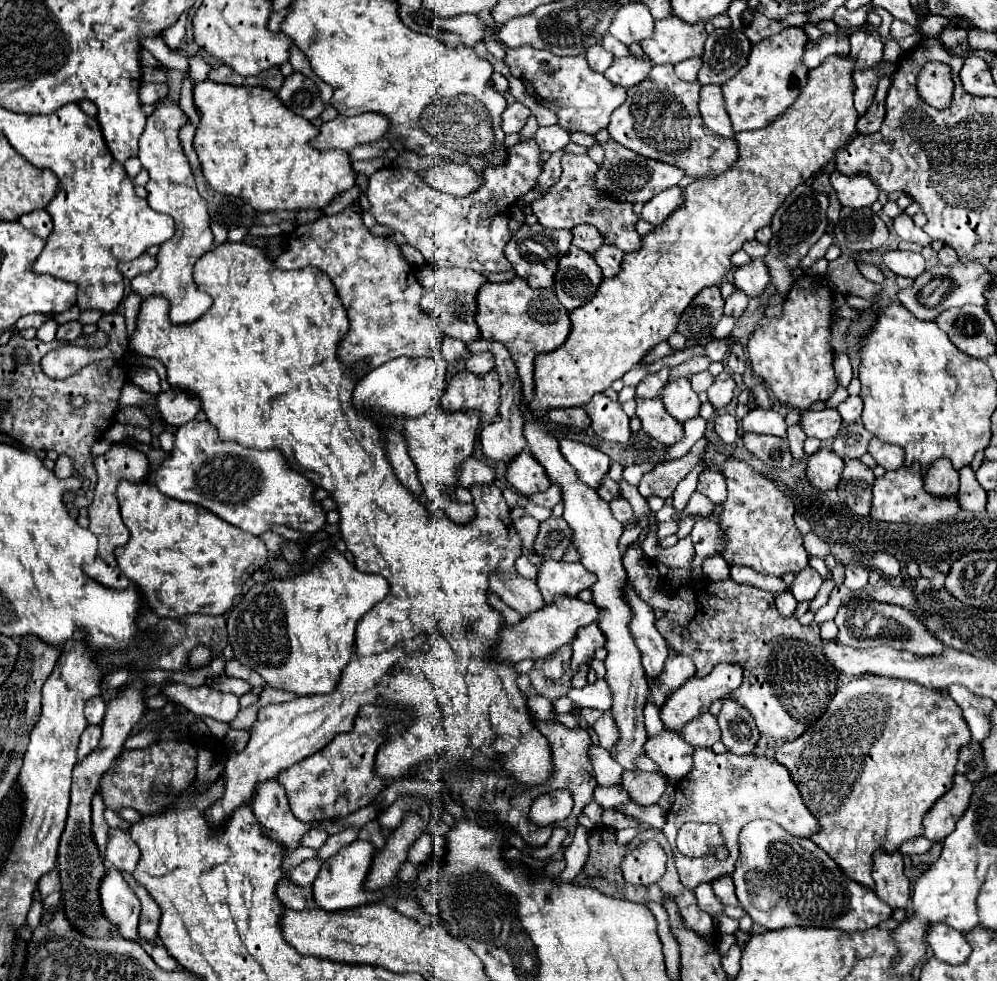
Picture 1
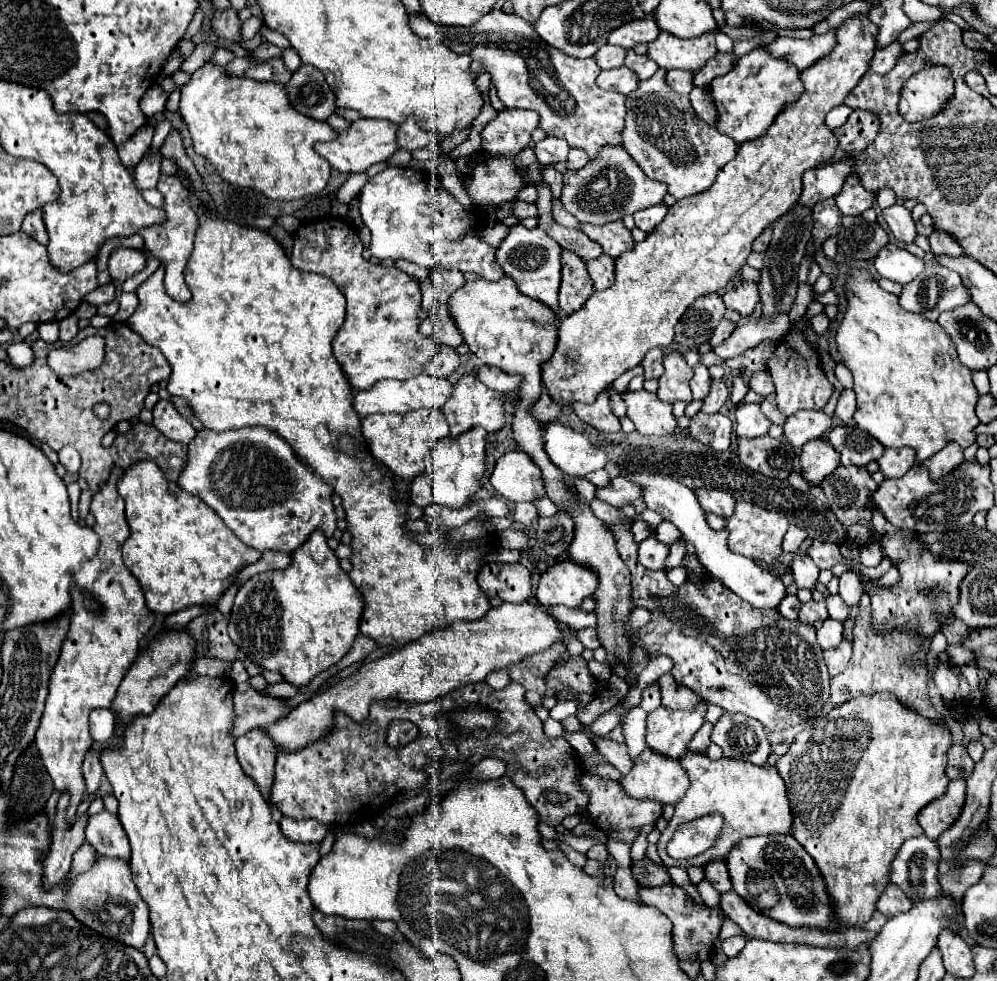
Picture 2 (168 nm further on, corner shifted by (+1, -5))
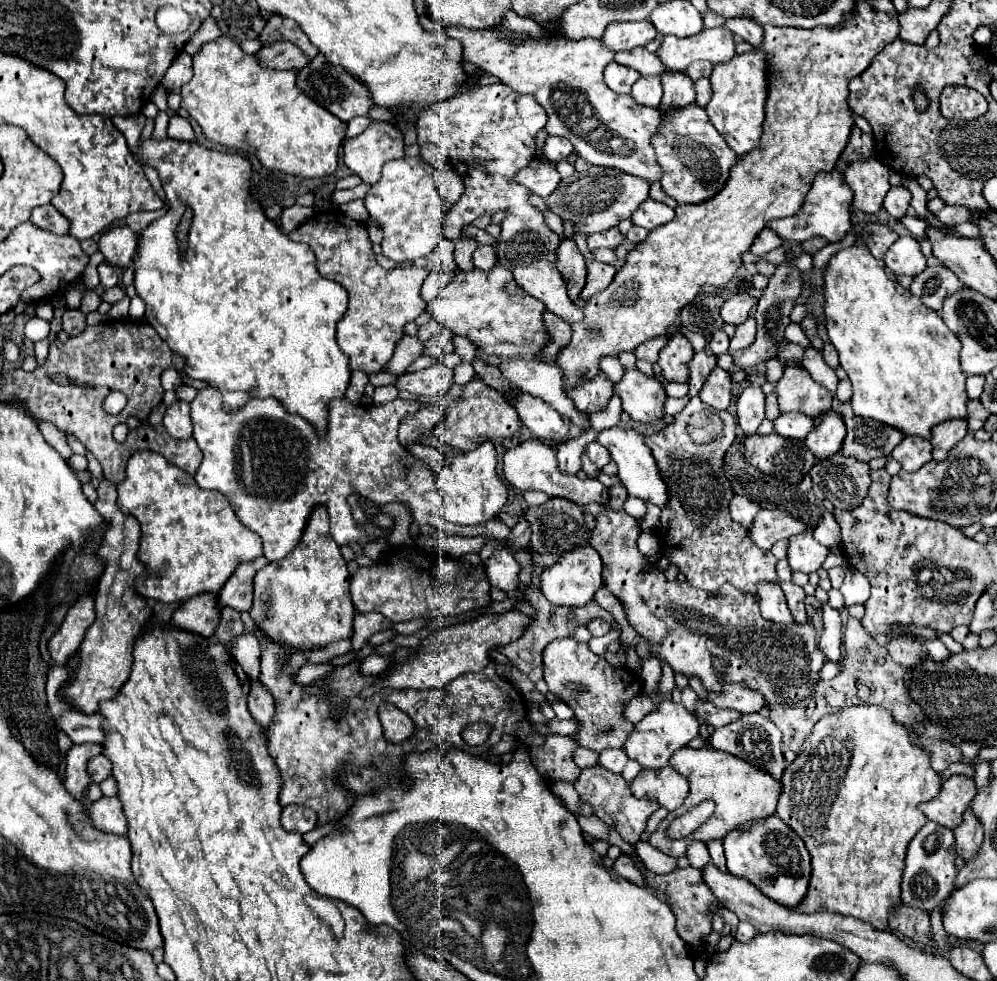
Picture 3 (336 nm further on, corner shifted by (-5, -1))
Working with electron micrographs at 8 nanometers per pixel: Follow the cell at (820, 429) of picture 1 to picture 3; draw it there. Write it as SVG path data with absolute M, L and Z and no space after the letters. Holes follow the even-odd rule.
M789 412L789 414L779 414L775 420L775 432L783 438L793 438L793 440L805 440L807 432L813 428L813 420L805 414L799 412Z

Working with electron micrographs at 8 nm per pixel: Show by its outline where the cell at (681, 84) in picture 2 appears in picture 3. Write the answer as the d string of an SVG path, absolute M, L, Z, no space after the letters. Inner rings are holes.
M665 72L663 78L663 98L661 98L661 110L669 110L669 108L683 108L687 104L695 102L695 90L693 90L693 82L679 74L679 72Z

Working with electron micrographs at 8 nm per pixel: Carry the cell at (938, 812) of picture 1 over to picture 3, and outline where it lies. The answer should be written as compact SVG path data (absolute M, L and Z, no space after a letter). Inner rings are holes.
M957 774L943 780L941 792L933 800L919 804L919 810L929 820L953 830L961 824L963 812L969 808L973 796L975 796L973 778Z

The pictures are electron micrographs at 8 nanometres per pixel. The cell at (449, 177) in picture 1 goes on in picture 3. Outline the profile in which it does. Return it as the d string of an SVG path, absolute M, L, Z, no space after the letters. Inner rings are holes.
M533 158L531 164L527 164L527 168L519 170L515 174L515 182L525 184L533 194L537 194L541 198L547 198L557 188L559 180L561 180L561 176L555 170L555 164L549 160L541 162L539 158Z

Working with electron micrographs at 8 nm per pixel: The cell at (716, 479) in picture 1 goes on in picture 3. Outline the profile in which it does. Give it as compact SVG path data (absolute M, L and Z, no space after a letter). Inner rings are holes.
M735 496L729 504L729 510L731 510L731 518L735 522L739 522L743 528L751 528L751 520L755 520L757 512L759 512L759 504L745 498L745 496Z

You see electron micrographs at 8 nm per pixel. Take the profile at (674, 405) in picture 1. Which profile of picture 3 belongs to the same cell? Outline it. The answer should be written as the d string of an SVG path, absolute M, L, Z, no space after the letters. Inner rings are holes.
M675 332L667 346L659 352L659 366L663 368L663 378L669 380L669 382L687 382L689 380L689 368L687 368L687 362L691 360L693 356L693 348L691 348L691 342Z

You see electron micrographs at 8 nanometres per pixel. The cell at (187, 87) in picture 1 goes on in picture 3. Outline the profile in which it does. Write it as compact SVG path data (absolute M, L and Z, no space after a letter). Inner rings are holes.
M207 18L203 24L201 24L201 28L197 30L197 34L185 44L185 52L187 54L195 54L203 44L207 44L207 42L211 42L211 40L215 40L215 38L219 38L221 36L221 30L219 30L219 26L217 22L215 22L215 18Z

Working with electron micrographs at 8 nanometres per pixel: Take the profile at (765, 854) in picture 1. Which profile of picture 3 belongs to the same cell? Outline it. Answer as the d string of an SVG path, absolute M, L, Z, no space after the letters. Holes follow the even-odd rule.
M775 814L763 820L751 820L723 838L727 870L733 876L751 880L765 896L791 908L797 906L809 888L811 856L803 840Z

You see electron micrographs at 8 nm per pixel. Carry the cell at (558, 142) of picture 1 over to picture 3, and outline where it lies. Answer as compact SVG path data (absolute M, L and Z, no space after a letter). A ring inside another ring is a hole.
M549 136L545 140L545 146L543 146L543 156L551 162L561 162L565 160L569 154L573 152L573 146L569 144L567 138L561 138L561 136Z

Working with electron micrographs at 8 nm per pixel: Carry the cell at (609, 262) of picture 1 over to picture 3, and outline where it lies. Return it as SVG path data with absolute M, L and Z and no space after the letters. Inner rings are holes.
M597 260L587 262L587 282L585 282L585 288L581 292L581 298L589 300L597 292L603 292L611 284L615 272L617 270L609 264L603 264L603 262L597 262Z

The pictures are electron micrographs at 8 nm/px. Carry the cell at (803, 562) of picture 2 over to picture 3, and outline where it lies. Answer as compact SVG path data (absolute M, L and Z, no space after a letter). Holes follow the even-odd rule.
M799 534L789 538L789 548L787 548L787 560L791 570L799 572L817 572L823 564L823 560L829 556L829 548L821 546L813 534Z

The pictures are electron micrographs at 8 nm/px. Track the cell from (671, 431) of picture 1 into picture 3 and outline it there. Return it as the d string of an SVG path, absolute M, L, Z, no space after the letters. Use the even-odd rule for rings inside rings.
M625 368L621 380L613 384L613 392L619 394L623 410L637 422L653 422L663 416L663 404L667 400L665 386L637 368Z

